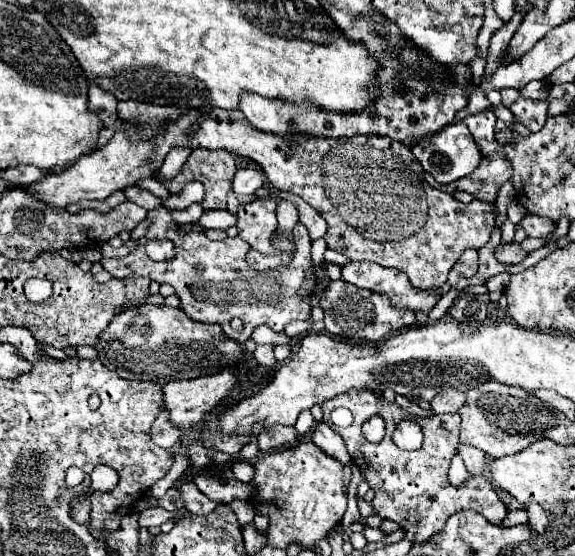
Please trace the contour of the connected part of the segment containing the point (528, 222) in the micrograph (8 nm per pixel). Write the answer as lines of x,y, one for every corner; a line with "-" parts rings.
528,214
520,226
526,230
526,234
530,238
546,238
548,234
552,234
556,230
556,222
550,220
550,218
544,218
544,216
534,216
534,214

